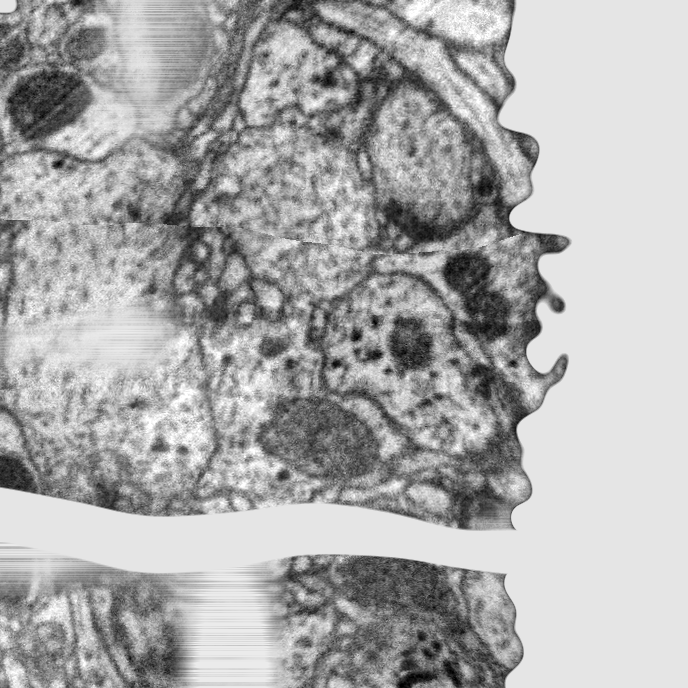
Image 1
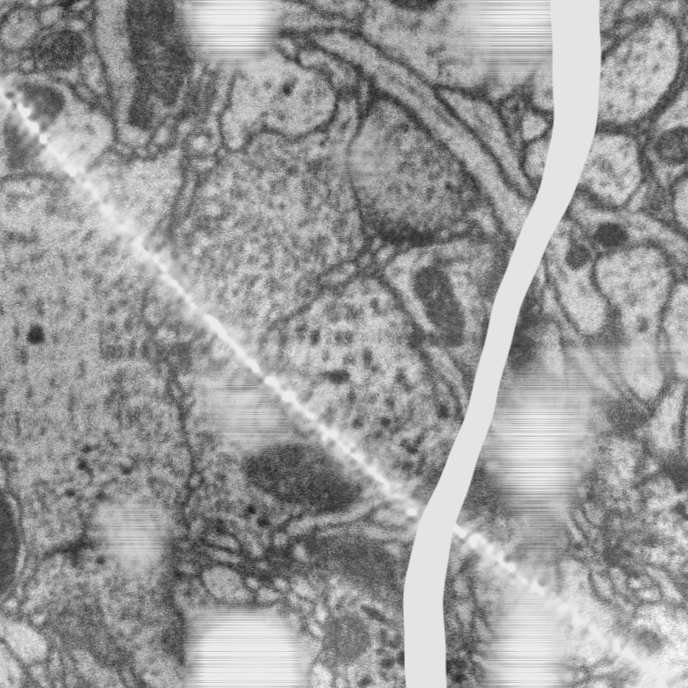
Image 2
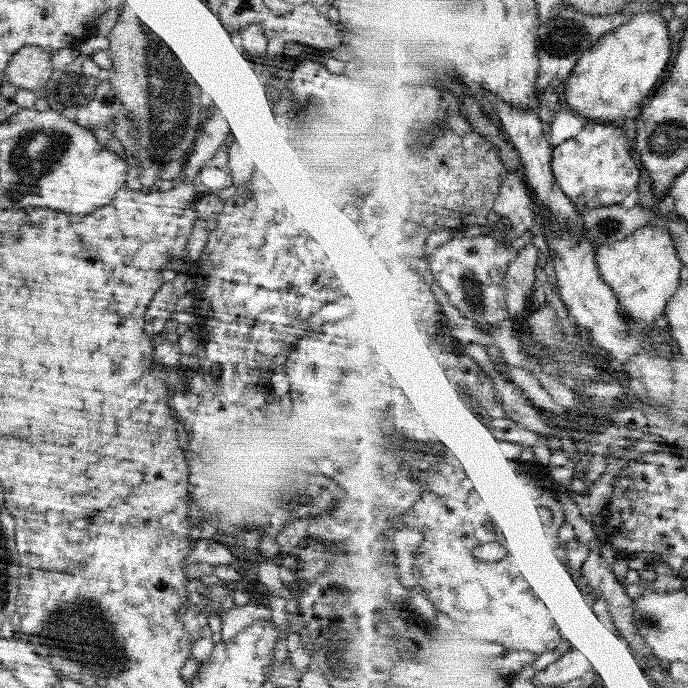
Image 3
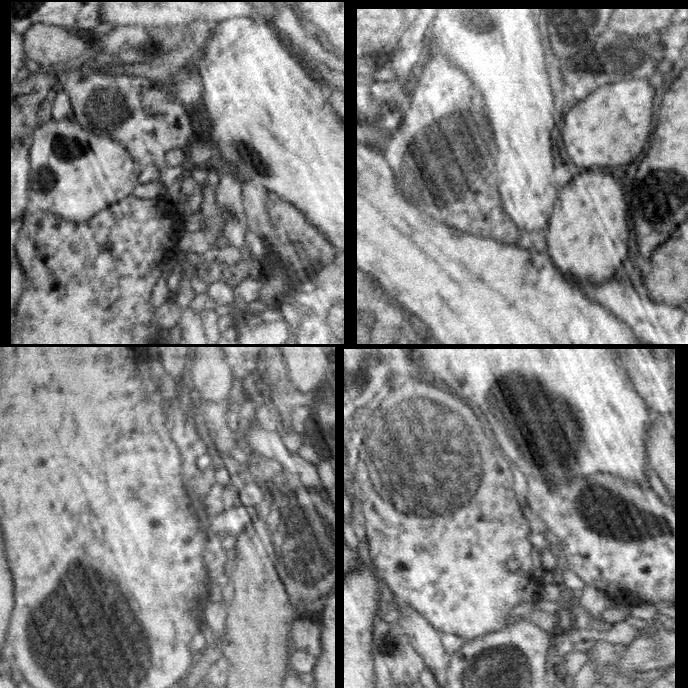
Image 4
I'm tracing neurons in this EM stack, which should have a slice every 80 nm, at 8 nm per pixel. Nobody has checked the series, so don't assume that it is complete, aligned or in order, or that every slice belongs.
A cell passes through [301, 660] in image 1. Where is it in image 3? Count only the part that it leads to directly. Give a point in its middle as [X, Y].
[232, 677]

